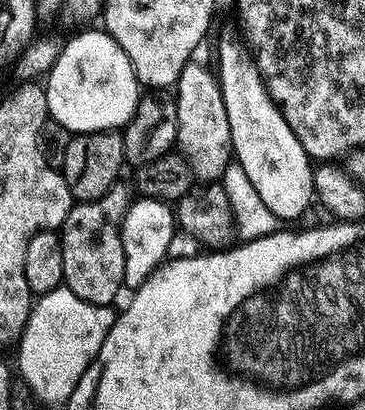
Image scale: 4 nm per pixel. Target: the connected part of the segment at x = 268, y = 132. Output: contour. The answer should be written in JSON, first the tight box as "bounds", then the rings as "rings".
{"bounds":[217,38,315,220],"rings":[[[227,38],[220,44],[217,65],[219,87],[225,100],[225,112],[229,116],[231,150],[238,166],[245,168],[249,184],[257,188],[257,196],[261,196],[265,208],[269,208],[269,212],[280,220],[299,218],[310,208],[311,202],[313,206],[315,198],[313,160],[275,107],[267,85],[255,67],[254,57],[236,38]]]}

